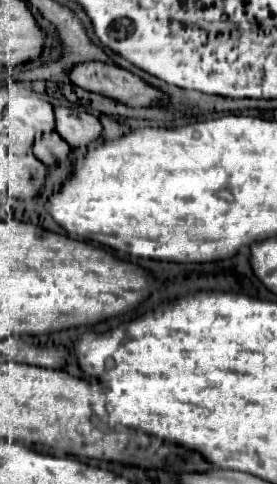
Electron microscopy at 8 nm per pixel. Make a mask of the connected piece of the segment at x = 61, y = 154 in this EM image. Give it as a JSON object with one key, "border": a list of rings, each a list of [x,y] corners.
{"border":[[[50,134],[48,138],[42,138],[36,144],[34,154],[46,166],[56,166],[56,164],[60,164],[62,160],[66,160],[70,156],[70,146],[58,134]]]}

